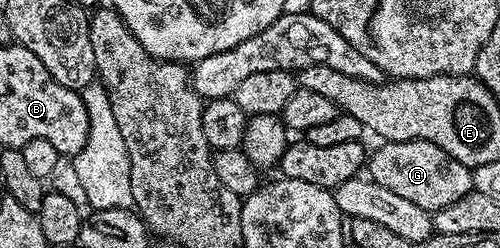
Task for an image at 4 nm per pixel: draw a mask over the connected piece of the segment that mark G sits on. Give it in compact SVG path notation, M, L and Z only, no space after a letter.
M409 140L383 142L380 147L380 150L376 154L374 151L369 158L371 181L389 188L389 192L397 192L397 196L417 204L417 208L434 212L461 200L475 190L472 167L461 164L461 160L453 160L453 156L437 148L437 144L425 140Z

